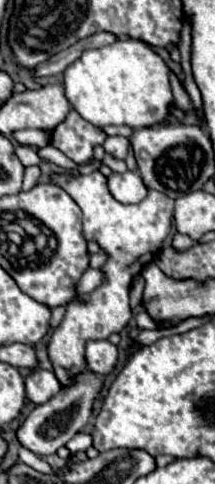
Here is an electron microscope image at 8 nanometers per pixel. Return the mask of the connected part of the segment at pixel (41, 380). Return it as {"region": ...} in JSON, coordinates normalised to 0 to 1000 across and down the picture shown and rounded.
{"region":[[[163,762],[163,767],[116,783],[126,820],[135,820],[163,837],[228,829],[228,820],[265,816],[265,804],[284,804],[284,791],[274,791],[274,783],[256,779],[256,771],[247,771],[247,767],[219,767],[219,762]]]}

